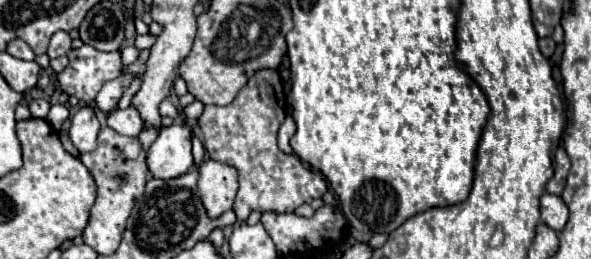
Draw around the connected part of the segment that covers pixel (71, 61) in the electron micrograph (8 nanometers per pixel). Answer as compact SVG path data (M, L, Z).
M82 45L80 49L68 51L68 67L58 73L58 85L78 101L92 103L102 85L116 79L120 73L122 61L118 51L102 53Z

